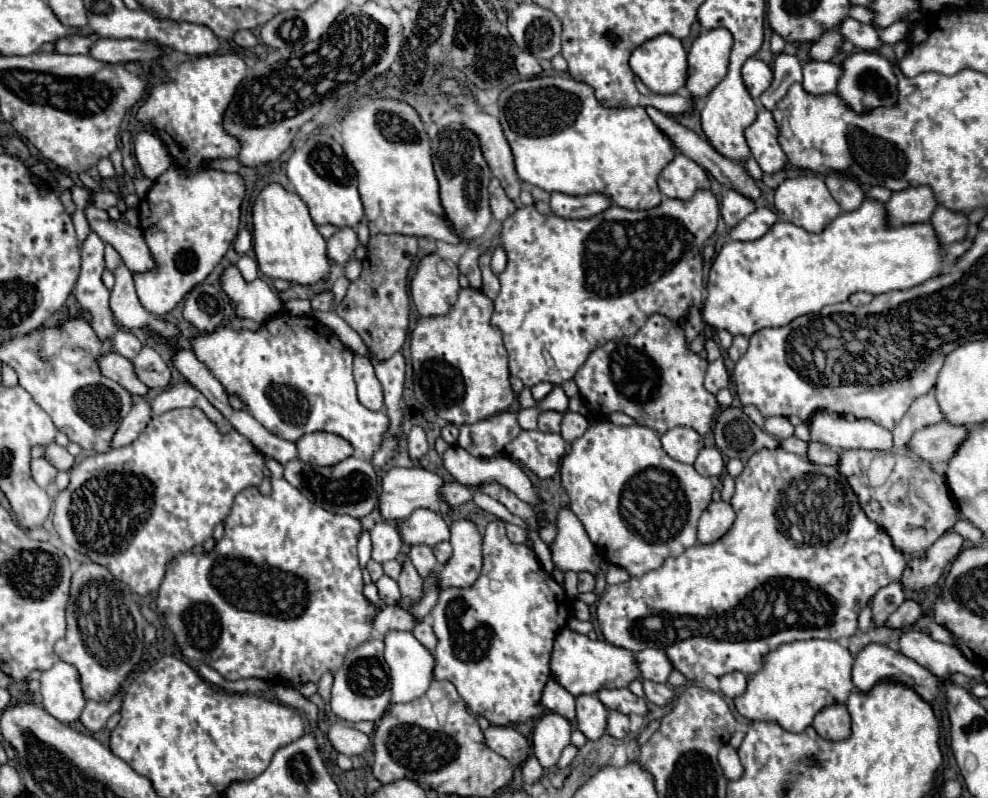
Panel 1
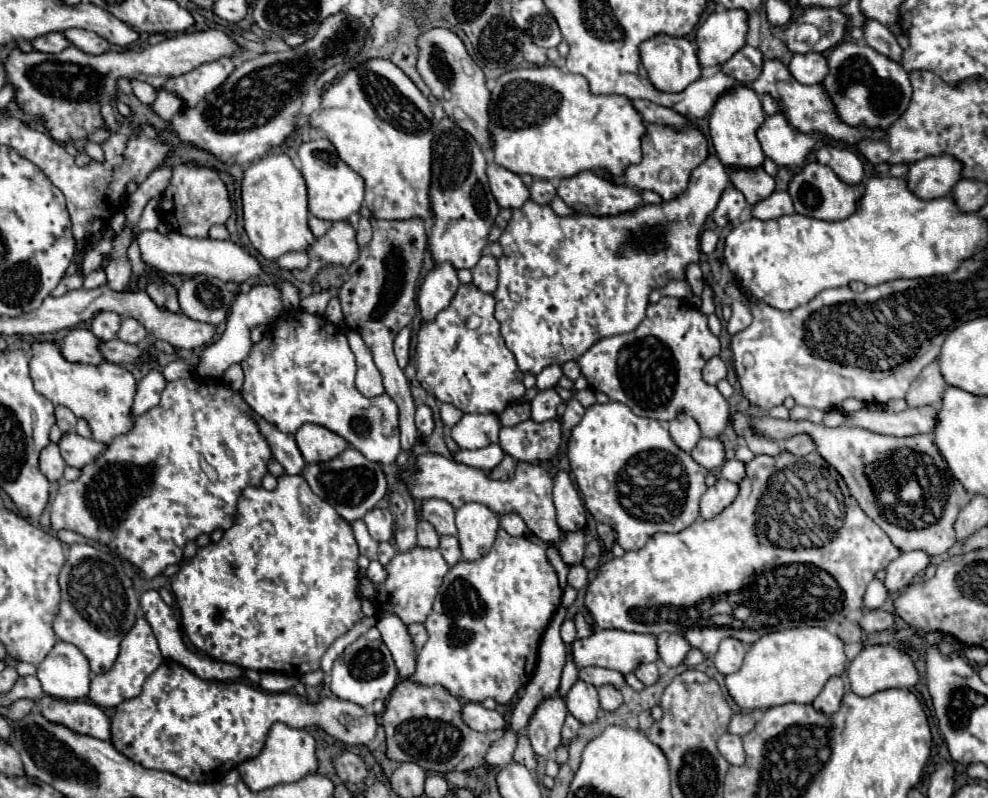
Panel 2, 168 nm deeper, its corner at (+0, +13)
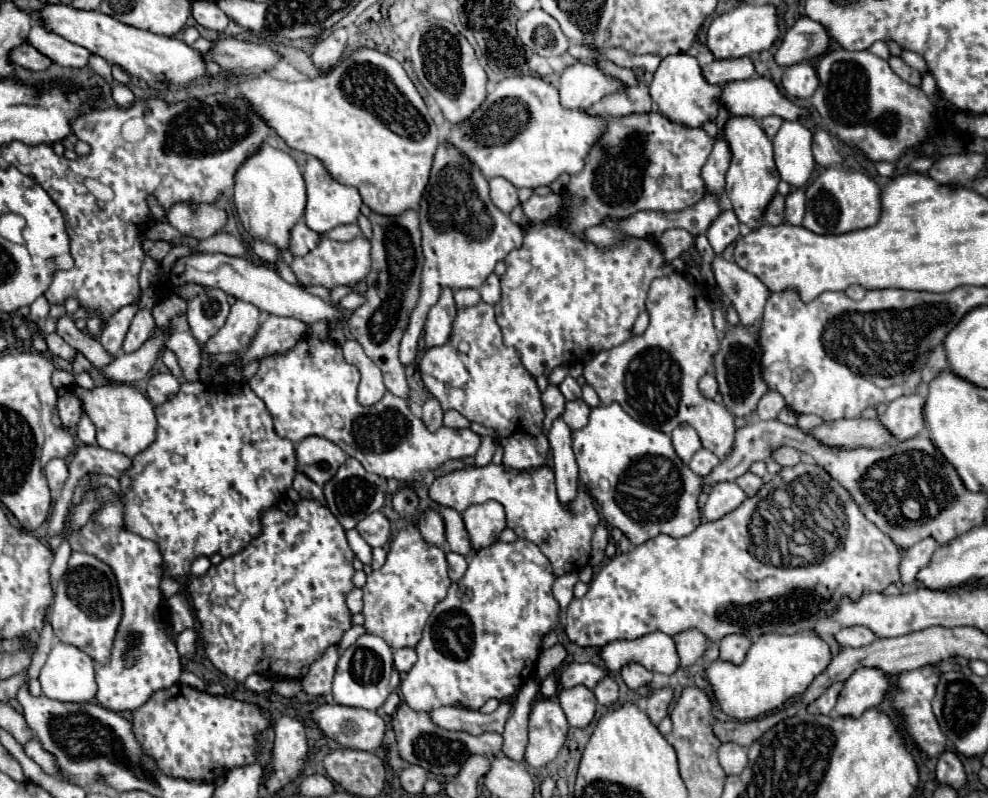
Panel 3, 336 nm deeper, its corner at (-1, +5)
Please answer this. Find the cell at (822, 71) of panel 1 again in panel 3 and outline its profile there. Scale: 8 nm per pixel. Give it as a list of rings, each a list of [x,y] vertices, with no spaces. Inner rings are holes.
[[[796,63],[784,69],[782,87],[792,99],[810,99],[814,89],[818,87],[818,77],[814,67],[808,63]]]

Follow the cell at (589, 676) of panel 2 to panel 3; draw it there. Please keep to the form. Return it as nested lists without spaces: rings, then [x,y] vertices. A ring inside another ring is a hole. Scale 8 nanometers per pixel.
[[[566,663],[560,669],[560,687],[562,689],[570,689],[576,685],[586,685],[588,689],[594,689],[594,685],[606,677],[608,673],[604,669],[600,669],[598,665],[592,663]]]

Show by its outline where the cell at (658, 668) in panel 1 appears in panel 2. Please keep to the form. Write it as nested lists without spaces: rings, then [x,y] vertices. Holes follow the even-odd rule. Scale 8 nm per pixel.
[[[661,633],[661,635],[657,635],[657,653],[659,653],[659,659],[667,667],[681,665],[689,649],[691,649],[689,643],[679,633]]]

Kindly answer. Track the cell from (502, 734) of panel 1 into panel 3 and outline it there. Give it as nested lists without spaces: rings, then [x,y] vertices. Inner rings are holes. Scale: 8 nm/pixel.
[[[500,703],[494,713],[480,713],[466,707],[438,707],[430,711],[432,723],[450,731],[466,731],[472,735],[480,735],[484,731],[504,731],[504,723],[510,713],[510,703]]]

